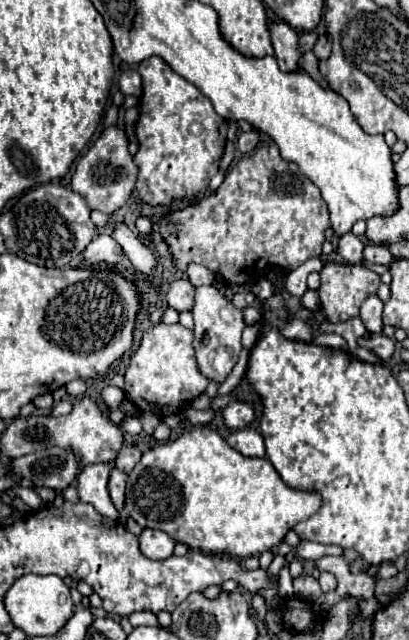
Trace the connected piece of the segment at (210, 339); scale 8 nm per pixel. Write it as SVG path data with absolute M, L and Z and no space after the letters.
M215 285L209 287L197 287L195 289L195 305L193 305L193 347L195 347L195 357L197 357L197 367L199 371L215 383L223 383L231 369L237 363L237 357L241 353L241 333L245 329L243 321L243 311L237 309L231 301L227 301Z

